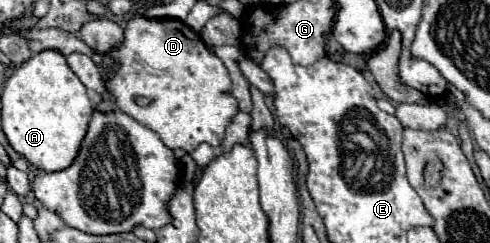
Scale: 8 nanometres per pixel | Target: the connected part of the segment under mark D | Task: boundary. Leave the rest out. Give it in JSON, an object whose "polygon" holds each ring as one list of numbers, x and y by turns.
{"polygon":[[133,16,127,26,125,26,125,42,113,50,107,56,95,54,83,40,75,38,73,34,57,28,47,28,47,30,27,30,23,36,29,40,29,46,33,52,43,52,43,50,57,50,61,54,71,54,71,52,81,52,89,54,99,66,109,70,109,92,115,96,115,106,141,122,143,126,149,126,165,146,171,150,185,150,193,152,201,142,207,142,211,146,219,146,225,134,225,128,229,122,239,114,239,102,231,94,231,80,227,74,227,68,223,62,205,46,205,42,199,38,197,32,193,32,189,26,185,26,181,20,151,20,145,16]]}

